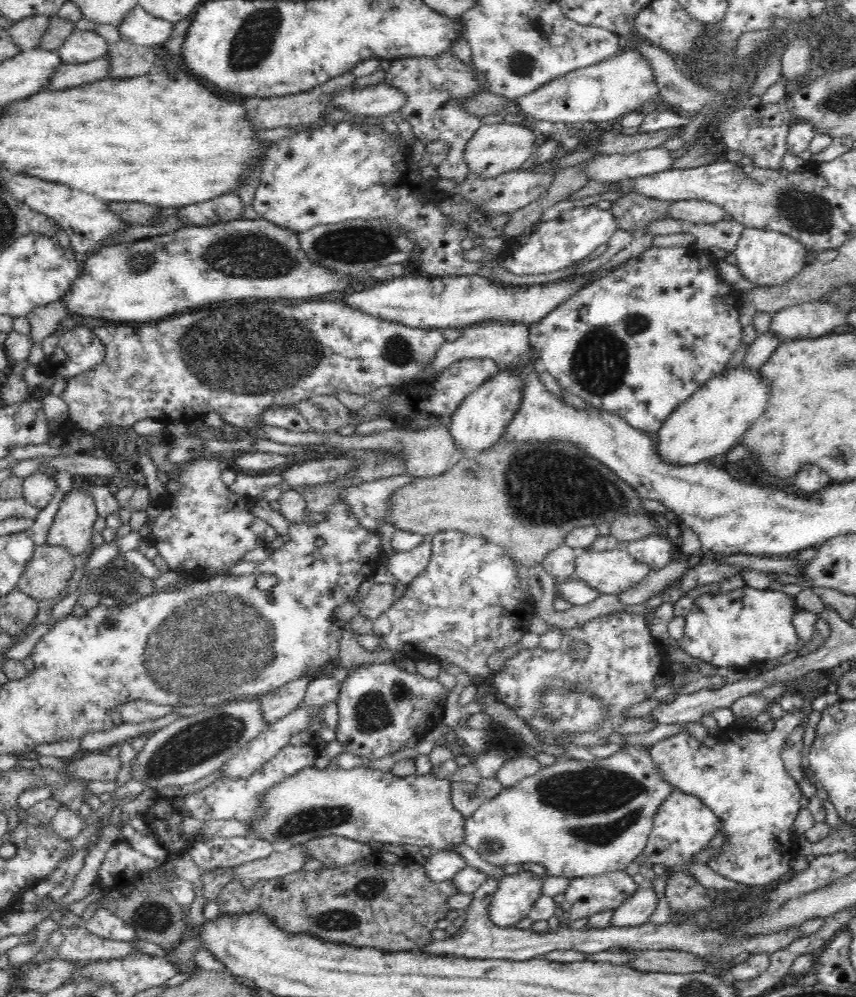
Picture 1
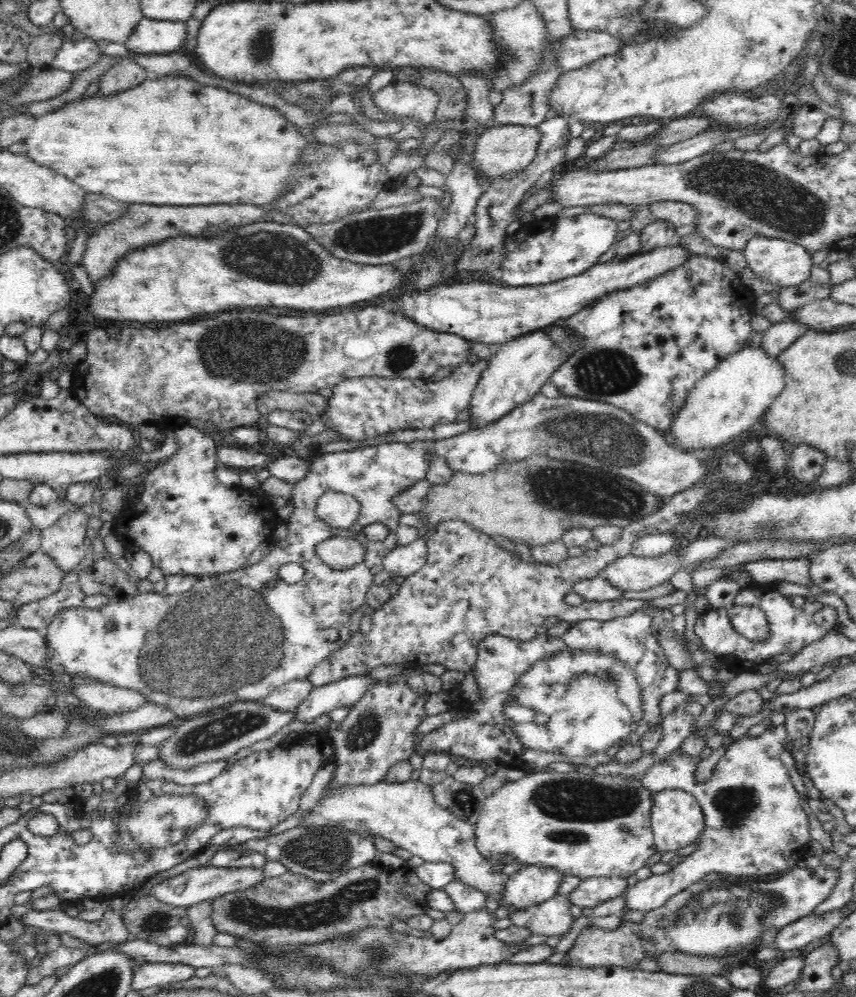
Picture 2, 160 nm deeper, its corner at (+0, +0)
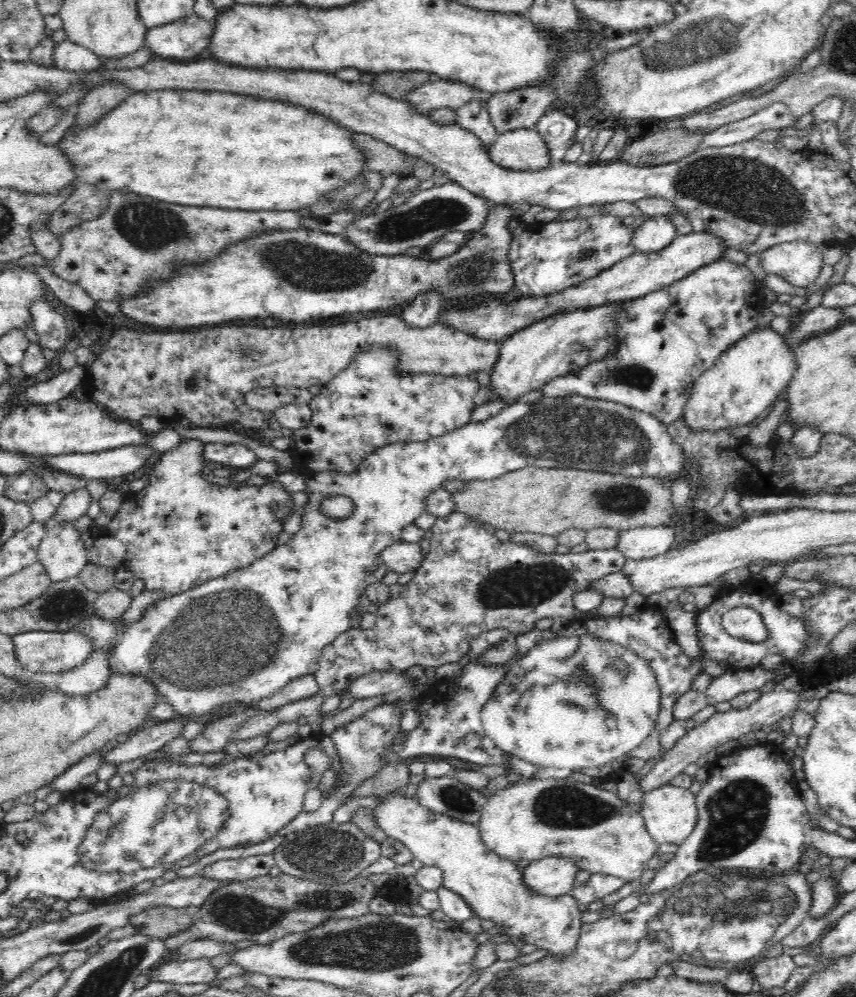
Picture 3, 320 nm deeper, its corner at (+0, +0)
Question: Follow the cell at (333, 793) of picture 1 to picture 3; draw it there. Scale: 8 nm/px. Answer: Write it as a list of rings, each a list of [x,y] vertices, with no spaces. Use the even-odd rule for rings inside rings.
[[[404,792],[399,797],[389,797],[384,799],[372,813],[378,821],[380,828],[388,836],[395,838],[407,846],[413,854],[426,866],[436,866],[442,869],[443,885],[450,891],[460,895],[468,904],[468,907],[474,911],[482,920],[490,920],[503,930],[504,941],[516,938],[522,943],[537,946],[539,950],[546,950],[550,957],[560,957],[560,959],[571,956],[576,951],[578,940],[581,934],[583,922],[581,920],[583,912],[579,910],[576,897],[571,893],[563,896],[543,896],[533,892],[524,879],[519,875],[520,867],[516,862],[505,859],[490,850],[483,842],[480,836],[478,824],[468,824],[464,821],[452,818],[440,812],[434,812],[419,804],[417,796],[406,797]]]

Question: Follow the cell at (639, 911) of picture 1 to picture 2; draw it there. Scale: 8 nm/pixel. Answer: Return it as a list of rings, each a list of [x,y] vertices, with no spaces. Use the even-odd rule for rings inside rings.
[[[777,725],[771,731],[764,731],[762,734],[755,737],[746,737],[744,736],[742,739],[738,739],[737,741],[733,741],[733,743],[728,747],[725,754],[720,758],[713,770],[711,777],[703,782],[696,783],[695,779],[695,771],[697,763],[702,760],[700,757],[692,758],[687,753],[679,750],[674,750],[668,758],[664,758],[662,762],[658,762],[658,764],[654,764],[652,768],[644,776],[642,776],[641,782],[643,783],[643,787],[650,790],[652,793],[660,792],[661,790],[668,789],[681,789],[683,791],[689,792],[699,803],[701,809],[703,810],[705,816],[705,827],[704,830],[700,833],[699,836],[699,845],[694,852],[690,855],[685,856],[682,862],[678,863],[676,866],[672,867],[671,871],[665,872],[664,874],[653,874],[645,880],[639,880],[635,885],[627,888],[627,897],[626,903],[628,909],[630,911],[640,911],[644,914],[648,914],[648,912],[652,912],[656,910],[656,908],[660,908],[660,906],[664,906],[672,896],[679,894],[685,888],[688,888],[691,884],[698,882],[700,879],[706,881],[718,882],[718,886],[721,888],[730,888],[730,884],[736,884],[736,886],[751,886],[752,882],[760,882],[761,880],[775,880],[783,875],[783,873],[787,874],[787,871],[791,868],[797,866],[796,862],[798,862],[798,856],[800,856],[800,852],[804,850],[804,848],[808,848],[808,842],[810,842],[810,822],[808,821],[808,816],[802,808],[802,804],[800,803],[800,794],[796,791],[794,785],[792,785],[792,780],[790,779],[790,774],[788,773],[788,768],[780,761],[780,753],[785,750],[784,743],[789,741],[789,737],[787,736],[787,728],[785,725]]]

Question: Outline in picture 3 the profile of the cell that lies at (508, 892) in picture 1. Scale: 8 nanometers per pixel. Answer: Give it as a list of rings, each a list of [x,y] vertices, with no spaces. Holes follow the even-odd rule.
[[[547,856],[519,871],[524,883],[543,896],[563,896],[571,893],[580,867],[570,857]]]

